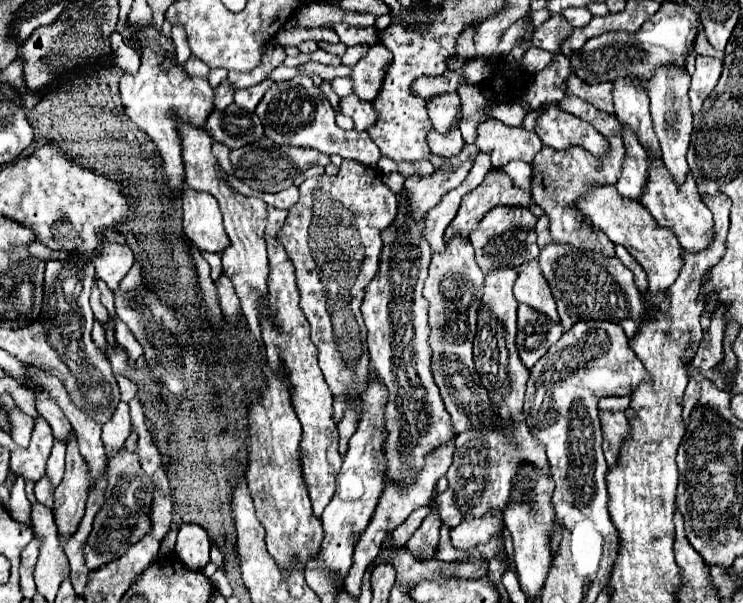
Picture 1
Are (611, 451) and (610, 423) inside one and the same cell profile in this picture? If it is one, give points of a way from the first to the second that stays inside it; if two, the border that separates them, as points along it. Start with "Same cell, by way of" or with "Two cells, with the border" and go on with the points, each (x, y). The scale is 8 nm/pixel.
Same cell, by way of (614, 437)

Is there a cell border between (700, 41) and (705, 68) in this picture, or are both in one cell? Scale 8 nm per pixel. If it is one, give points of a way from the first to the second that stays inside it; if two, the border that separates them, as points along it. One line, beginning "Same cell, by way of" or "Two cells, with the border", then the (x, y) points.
Two cells, with the border (696, 55), (719, 57), (723, 59)

